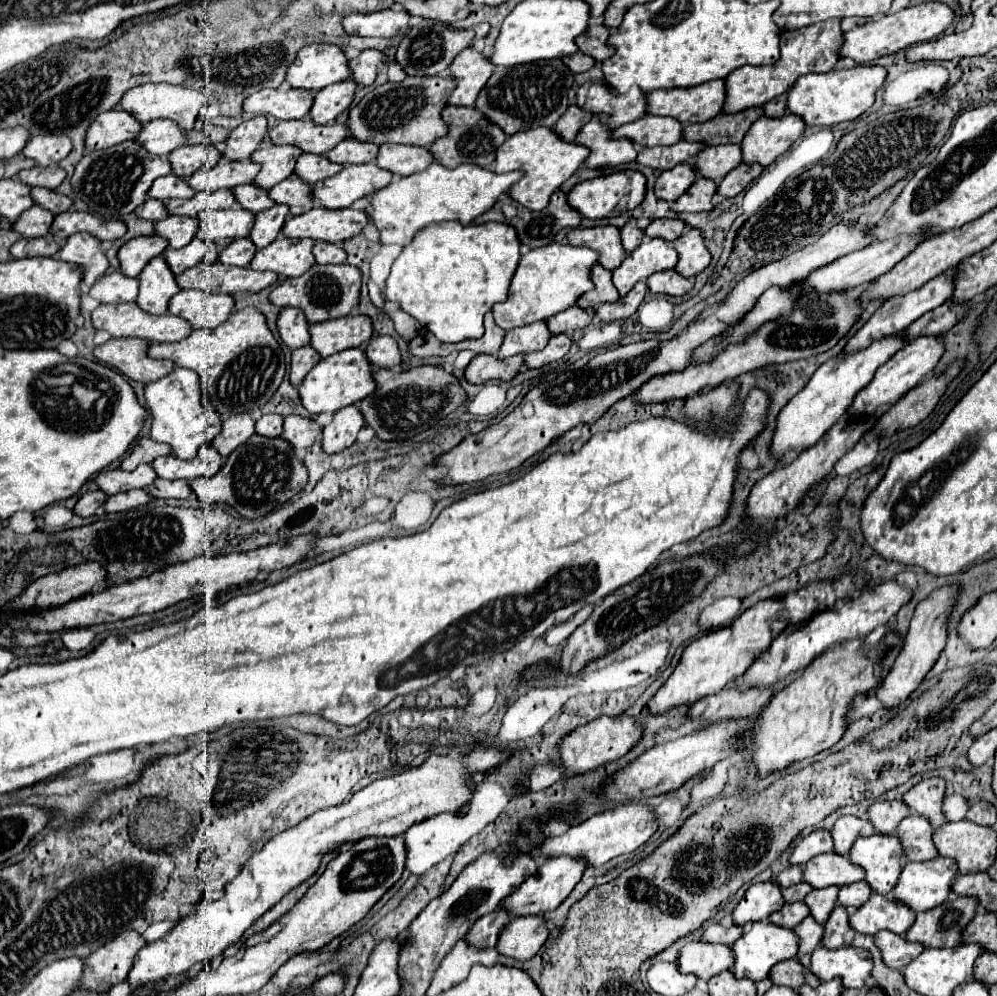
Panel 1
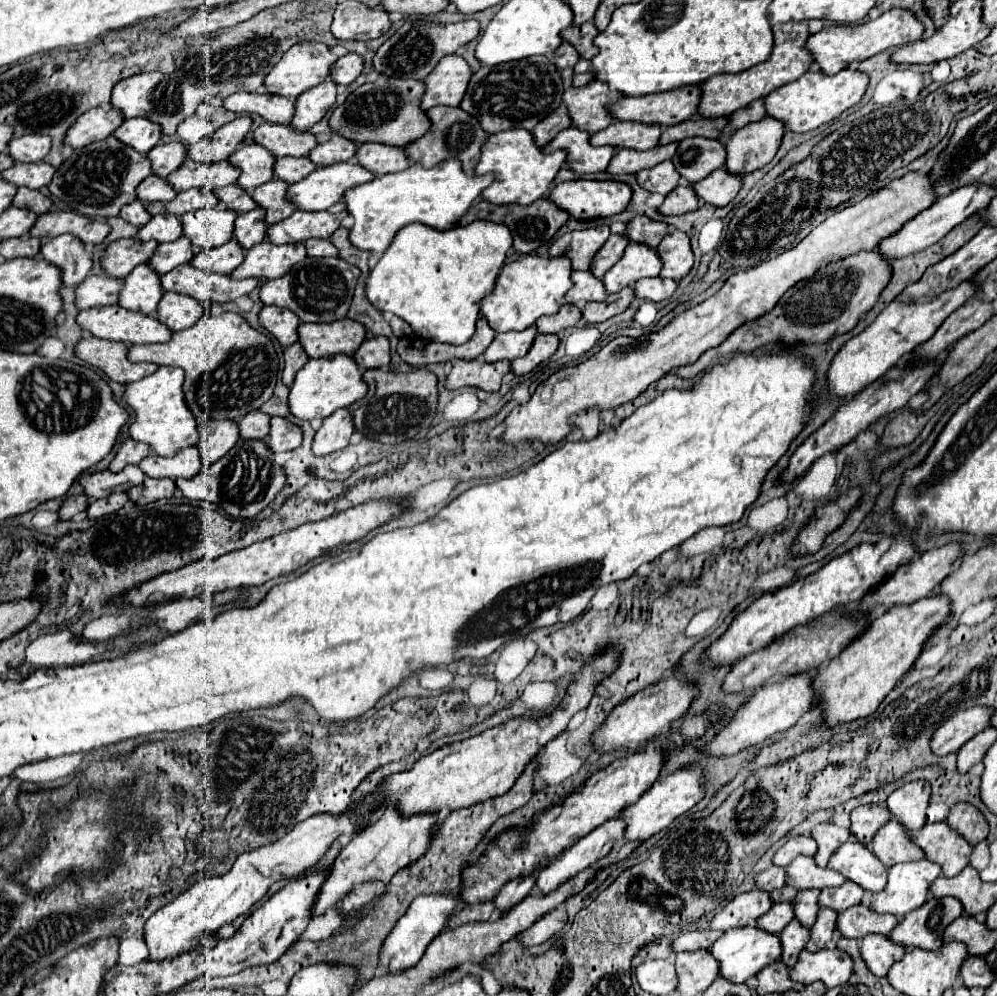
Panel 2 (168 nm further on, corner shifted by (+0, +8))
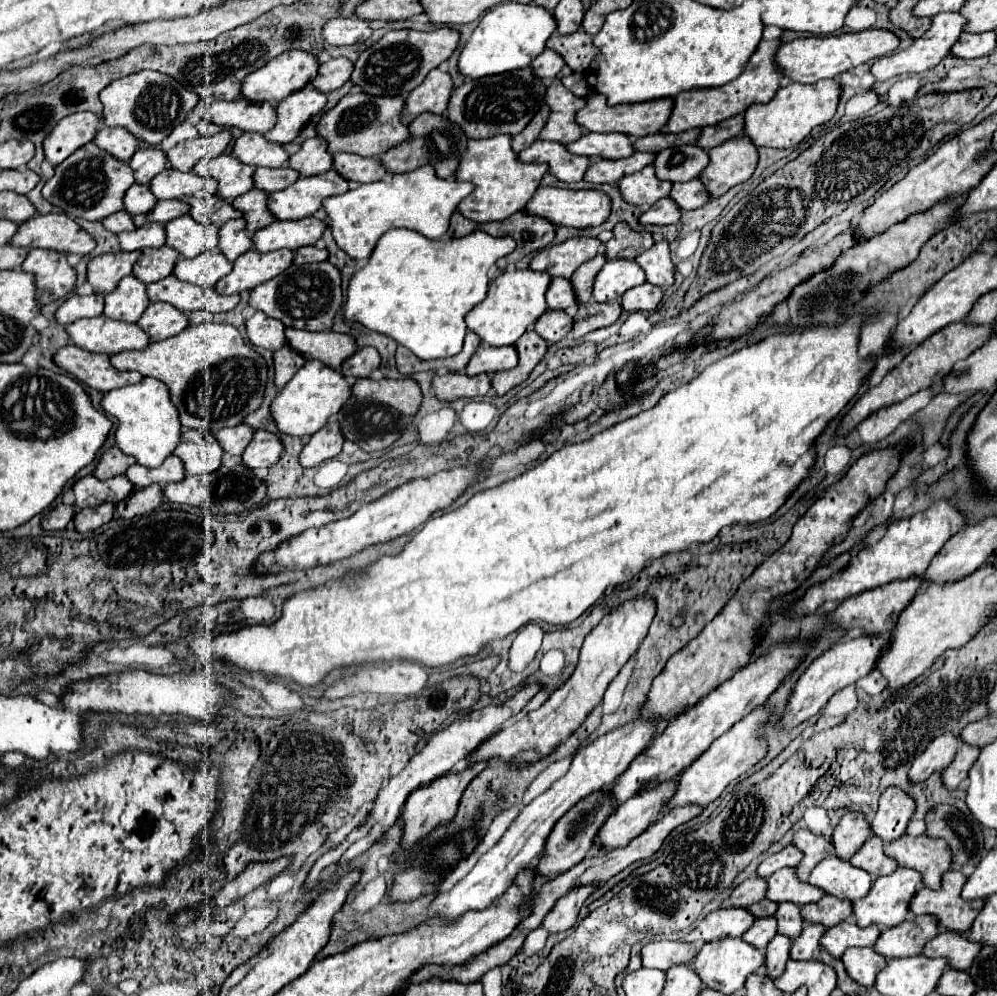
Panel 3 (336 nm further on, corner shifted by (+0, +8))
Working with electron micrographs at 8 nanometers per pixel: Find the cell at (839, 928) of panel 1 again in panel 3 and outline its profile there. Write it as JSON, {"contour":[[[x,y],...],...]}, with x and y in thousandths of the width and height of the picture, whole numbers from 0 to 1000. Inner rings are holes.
{"contour":[[[806,929],[802,941],[798,941],[794,945],[792,963],[796,963],[796,965],[812,965],[816,955],[822,949],[824,939],[826,939],[826,933],[822,933],[822,929]]]}

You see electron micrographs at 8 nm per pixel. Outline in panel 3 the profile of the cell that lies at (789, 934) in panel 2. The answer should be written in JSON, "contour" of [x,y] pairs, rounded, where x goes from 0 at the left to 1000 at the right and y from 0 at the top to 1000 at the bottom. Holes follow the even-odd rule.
{"contour":[[[778,939],[770,949],[768,949],[768,979],[772,983],[782,981],[782,977],[786,975],[786,969],[790,965],[790,953],[794,949],[794,943],[786,941],[786,939]]]}

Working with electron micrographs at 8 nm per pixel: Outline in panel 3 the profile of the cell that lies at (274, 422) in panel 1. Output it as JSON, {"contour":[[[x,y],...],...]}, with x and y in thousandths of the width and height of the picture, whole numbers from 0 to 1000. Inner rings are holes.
{"contour":[[[237,427],[237,429],[227,429],[215,435],[217,443],[221,445],[221,449],[225,451],[225,455],[229,457],[241,457],[245,455],[249,443],[253,441],[255,431],[249,427]]]}

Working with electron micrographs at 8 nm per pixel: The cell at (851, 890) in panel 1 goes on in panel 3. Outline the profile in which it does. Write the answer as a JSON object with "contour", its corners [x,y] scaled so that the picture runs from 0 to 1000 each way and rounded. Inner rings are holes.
{"contour":[[[824,901],[820,907],[806,909],[802,919],[810,927],[822,927],[826,933],[832,933],[855,919],[855,913],[851,913],[851,909],[853,907],[843,905],[843,901]]]}

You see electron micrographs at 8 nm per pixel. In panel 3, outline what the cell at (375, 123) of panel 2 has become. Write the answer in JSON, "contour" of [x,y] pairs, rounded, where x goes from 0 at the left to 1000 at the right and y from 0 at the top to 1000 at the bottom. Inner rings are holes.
{"contour":[[[367,93],[347,95],[337,107],[327,111],[319,126],[317,136],[327,140],[329,154],[357,154],[363,158],[381,158],[391,148],[409,140],[409,128],[401,123],[401,109],[405,97],[369,97]]]}

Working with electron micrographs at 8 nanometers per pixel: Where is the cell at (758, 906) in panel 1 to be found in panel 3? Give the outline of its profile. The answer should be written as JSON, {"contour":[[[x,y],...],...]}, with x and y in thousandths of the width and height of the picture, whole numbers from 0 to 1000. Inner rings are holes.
{"contour":[[[718,913],[702,929],[692,935],[686,945],[718,945],[726,941],[742,941],[756,927],[756,921],[748,913]]]}

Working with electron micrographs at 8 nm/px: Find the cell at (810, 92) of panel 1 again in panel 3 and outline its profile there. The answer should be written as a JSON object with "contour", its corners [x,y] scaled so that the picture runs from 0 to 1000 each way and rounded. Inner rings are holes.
{"contour":[[[837,79],[818,81],[814,85],[804,83],[788,83],[782,87],[772,103],[760,103],[746,111],[746,136],[758,148],[774,148],[774,150],[790,150],[798,148],[816,128],[826,126],[839,113],[839,105],[843,99],[843,85]]]}

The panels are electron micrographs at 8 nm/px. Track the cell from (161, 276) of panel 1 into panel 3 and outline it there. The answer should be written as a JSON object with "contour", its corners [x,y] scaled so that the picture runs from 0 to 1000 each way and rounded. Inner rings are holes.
{"contour":[[[128,276],[118,284],[116,292],[106,296],[104,304],[104,318],[136,324],[150,302],[146,298],[146,286],[142,282],[136,282],[136,278]]]}

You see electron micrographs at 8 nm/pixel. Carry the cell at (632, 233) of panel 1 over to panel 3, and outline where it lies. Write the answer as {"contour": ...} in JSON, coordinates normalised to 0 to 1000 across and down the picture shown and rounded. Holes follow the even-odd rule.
{"contour":[[[598,256],[594,262],[588,262],[586,266],[582,266],[582,270],[578,270],[578,274],[572,278],[576,296],[578,296],[578,306],[586,306],[592,302],[594,282],[606,264],[608,264],[606,256]]]}

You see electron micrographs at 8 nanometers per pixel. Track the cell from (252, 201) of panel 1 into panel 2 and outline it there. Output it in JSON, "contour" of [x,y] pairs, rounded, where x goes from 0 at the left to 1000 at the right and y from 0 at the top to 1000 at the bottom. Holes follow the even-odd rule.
{"contour":[[[227,186],[227,188],[221,188],[215,192],[217,198],[227,204],[229,210],[235,210],[239,214],[247,214],[247,212],[253,212],[259,208],[259,204],[253,200],[253,196],[249,192],[245,192],[241,186]]]}

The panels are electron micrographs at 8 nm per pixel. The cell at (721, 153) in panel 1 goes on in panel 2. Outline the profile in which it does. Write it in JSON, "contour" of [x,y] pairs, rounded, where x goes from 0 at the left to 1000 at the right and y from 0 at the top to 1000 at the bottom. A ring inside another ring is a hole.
{"contour":[[[692,138],[682,142],[674,164],[690,184],[700,184],[728,164],[728,148],[720,140]]]}

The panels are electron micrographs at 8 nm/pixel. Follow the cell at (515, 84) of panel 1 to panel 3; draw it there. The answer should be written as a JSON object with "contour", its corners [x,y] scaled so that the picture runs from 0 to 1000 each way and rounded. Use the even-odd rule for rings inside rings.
{"contour":[[[522,69],[514,73],[483,77],[481,81],[465,81],[465,85],[457,87],[451,103],[449,103],[449,121],[457,123],[469,140],[487,140],[495,136],[518,136],[522,134],[530,121],[538,115],[538,111],[546,105],[548,83],[540,77],[534,77],[534,69]]]}

